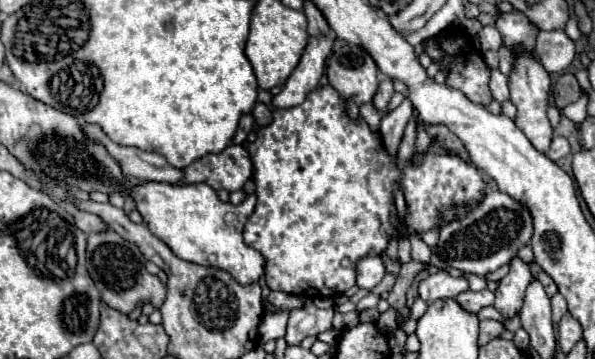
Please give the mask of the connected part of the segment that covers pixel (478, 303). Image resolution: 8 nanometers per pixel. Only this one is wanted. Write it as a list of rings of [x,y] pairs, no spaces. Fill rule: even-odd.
[[[484,289],[484,291],[478,291],[478,293],[474,293],[474,291],[464,291],[464,293],[460,293],[458,297],[456,297],[456,301],[466,309],[466,311],[472,311],[472,313],[478,313],[482,307],[486,307],[486,305],[492,305],[494,303],[494,293],[492,291],[488,291],[488,289]]]

